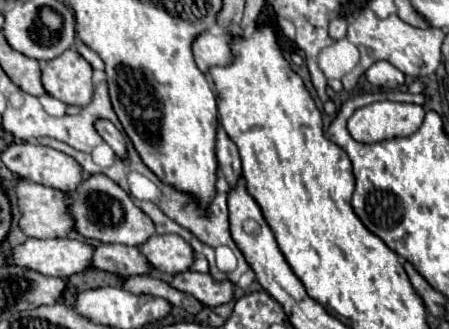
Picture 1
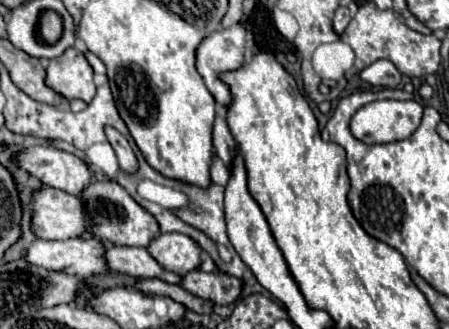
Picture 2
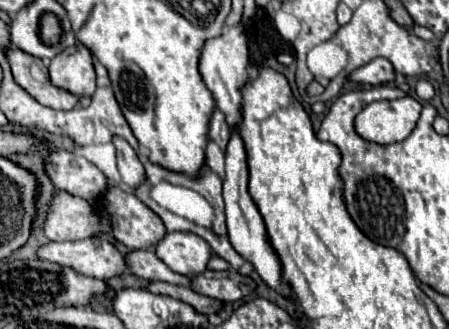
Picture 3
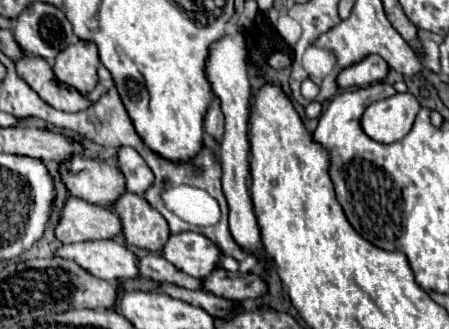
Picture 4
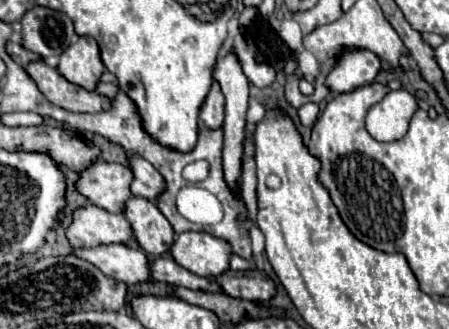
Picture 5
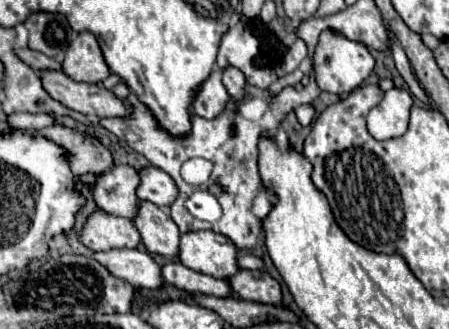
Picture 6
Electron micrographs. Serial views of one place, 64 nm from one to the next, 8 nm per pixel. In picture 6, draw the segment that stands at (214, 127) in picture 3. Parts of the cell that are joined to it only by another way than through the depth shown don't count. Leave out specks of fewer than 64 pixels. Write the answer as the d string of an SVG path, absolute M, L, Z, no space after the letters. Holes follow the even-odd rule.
M214 68L210 76L200 84L194 100L192 100L192 112L200 114L204 118L218 116L224 106L228 104L228 92L222 84L222 68Z

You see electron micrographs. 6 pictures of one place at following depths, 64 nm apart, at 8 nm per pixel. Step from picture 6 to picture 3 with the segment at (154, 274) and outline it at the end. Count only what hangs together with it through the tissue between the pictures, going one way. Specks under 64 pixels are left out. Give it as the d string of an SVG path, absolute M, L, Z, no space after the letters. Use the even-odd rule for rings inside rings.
M106 236L76 242L50 242L40 250L38 256L100 280L114 278L128 270L124 252L120 252L120 248L116 248Z

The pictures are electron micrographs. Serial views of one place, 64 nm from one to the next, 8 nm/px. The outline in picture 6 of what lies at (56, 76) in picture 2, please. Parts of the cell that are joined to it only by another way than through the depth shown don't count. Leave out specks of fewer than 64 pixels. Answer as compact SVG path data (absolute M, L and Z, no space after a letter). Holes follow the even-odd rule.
M80 32L76 40L72 40L66 50L62 68L76 82L98 84L110 76L110 68L92 32Z

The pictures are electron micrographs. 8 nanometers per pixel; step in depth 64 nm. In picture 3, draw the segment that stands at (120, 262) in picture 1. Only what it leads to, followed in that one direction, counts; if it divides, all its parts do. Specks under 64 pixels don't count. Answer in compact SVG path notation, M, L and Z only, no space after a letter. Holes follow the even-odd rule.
M136 250L136 252L126 252L126 260L130 266L130 272L146 278L150 282L162 280L162 282L170 282L170 284L180 284L180 286L190 286L190 278L176 274L174 270L170 270L156 254L154 250Z

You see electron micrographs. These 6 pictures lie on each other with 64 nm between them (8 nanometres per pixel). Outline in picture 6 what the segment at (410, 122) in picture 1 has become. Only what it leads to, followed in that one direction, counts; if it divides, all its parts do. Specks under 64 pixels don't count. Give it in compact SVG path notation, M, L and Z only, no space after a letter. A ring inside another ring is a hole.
M392 88L384 94L382 102L368 114L368 132L376 140L390 140L402 136L408 128L408 114L414 100L408 90Z

